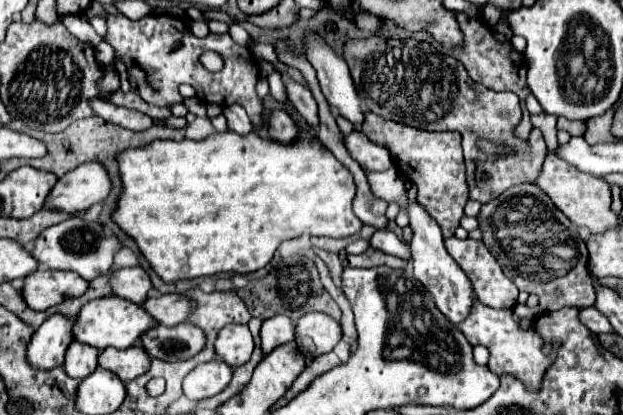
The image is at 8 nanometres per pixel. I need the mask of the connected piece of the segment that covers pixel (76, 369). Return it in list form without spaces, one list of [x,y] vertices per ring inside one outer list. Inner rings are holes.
[[[72,342],[66,350],[64,370],[70,378],[84,380],[98,368],[98,356],[100,356],[98,348],[84,346],[82,342]]]

